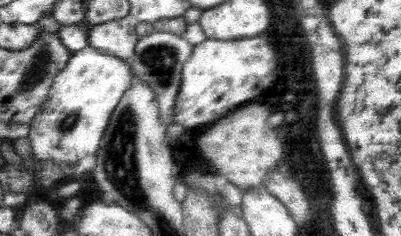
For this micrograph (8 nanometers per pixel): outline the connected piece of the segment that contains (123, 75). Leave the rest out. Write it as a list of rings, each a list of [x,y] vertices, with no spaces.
[[[87,46],[72,54],[55,78],[40,111],[30,120],[28,134],[31,164],[53,161],[61,167],[73,167],[87,156],[97,156],[100,138],[111,119],[118,100],[133,86],[130,61]]]

